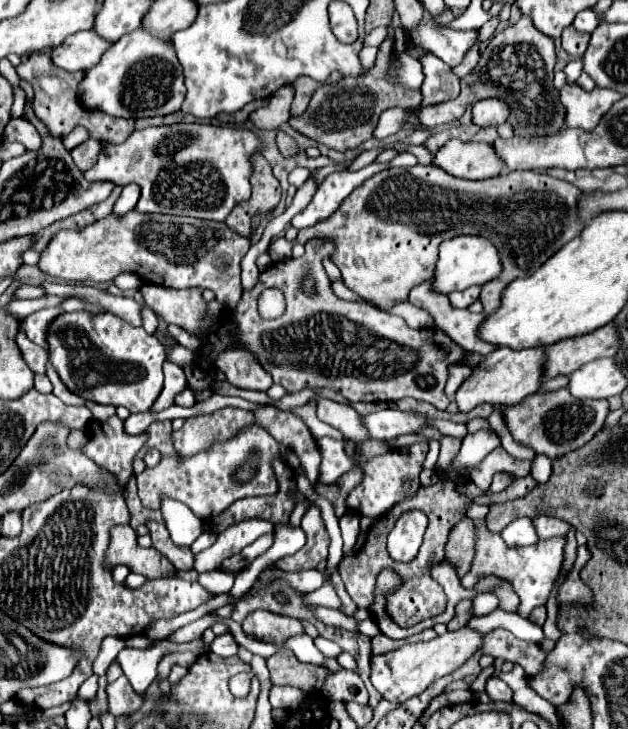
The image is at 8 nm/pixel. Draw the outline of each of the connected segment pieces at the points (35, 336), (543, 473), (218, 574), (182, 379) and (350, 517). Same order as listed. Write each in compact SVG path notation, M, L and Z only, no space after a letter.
M48 307L48 309L40 309L28 317L24 317L20 321L20 327L24 329L26 337L38 345L42 345L46 349L46 329L48 329L48 323L60 315L62 311L58 307Z
M536 455L530 475L532 475L540 485L544 485L544 483L550 479L550 473L552 473L552 459L548 459L548 457L544 457L544 455Z
M216 569L216 571L210 571L210 573L200 573L198 583L200 583L204 589L208 589L210 593L220 595L220 593L226 593L226 591L232 589L232 585L234 585L234 575L228 573L228 571Z
M165 361L163 365L164 385L160 397L152 405L152 411L158 413L174 403L174 395L178 395L187 385L186 375L183 368Z
M346 511L340 517L340 529L342 529L344 555L346 555L346 551L356 543L356 537L358 537L358 531L360 531L360 515L356 515L354 511Z

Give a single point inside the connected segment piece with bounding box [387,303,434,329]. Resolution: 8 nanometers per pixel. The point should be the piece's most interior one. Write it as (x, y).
(416, 318)

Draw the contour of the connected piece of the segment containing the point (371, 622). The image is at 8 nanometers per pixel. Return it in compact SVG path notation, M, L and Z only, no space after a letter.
M369 616L363 621L359 621L357 627L360 633L370 638L373 638L379 633L381 633L375 619L373 619L372 616Z

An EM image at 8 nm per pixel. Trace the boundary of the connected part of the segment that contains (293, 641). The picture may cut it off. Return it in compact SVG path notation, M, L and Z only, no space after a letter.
M296 635L296 637L290 637L290 639L284 643L284 647L290 649L290 651L292 651L300 661L304 661L304 663L326 665L333 672L343 669L336 659L327 658L322 655L322 653L316 649L312 637L308 637L308 635Z

